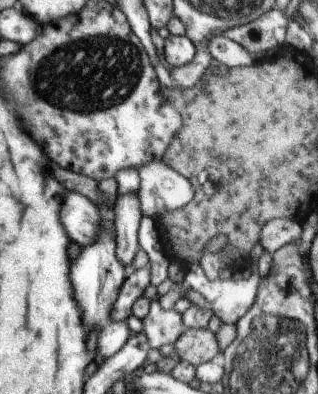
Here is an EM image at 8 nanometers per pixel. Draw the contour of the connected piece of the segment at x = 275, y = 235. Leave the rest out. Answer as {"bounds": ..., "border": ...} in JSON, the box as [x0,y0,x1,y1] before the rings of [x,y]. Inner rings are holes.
{"bounds":[259,218,302,255],"border":[[[274,218],[267,221],[261,229],[259,242],[263,251],[272,255],[284,245],[300,239],[302,224],[292,218]]]}

